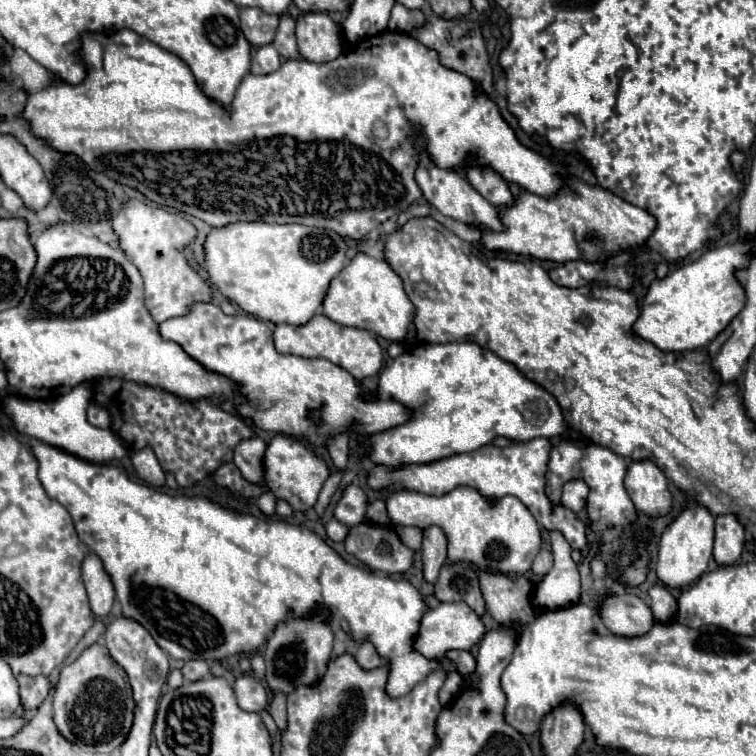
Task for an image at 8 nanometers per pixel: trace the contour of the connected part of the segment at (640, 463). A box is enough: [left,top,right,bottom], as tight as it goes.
[625,460,671,516]

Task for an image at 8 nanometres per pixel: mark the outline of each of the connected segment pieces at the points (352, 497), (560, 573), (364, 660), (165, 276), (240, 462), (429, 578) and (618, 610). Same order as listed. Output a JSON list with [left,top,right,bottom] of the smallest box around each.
[[333,484,367,526],[533,532,581,610],[355,640,383,670],[113,200,211,322],[233,438,265,482],[421,526,447,584],[599,594,655,638]]

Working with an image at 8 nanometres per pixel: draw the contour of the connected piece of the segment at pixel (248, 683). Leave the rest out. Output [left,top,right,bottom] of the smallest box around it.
[235,674,267,712]

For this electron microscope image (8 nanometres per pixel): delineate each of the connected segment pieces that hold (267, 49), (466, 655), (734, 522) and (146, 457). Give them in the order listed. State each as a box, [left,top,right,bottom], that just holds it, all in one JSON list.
[[251,44,281,74],[449,652,475,678],[715,514,743,564],[131,448,165,488]]

